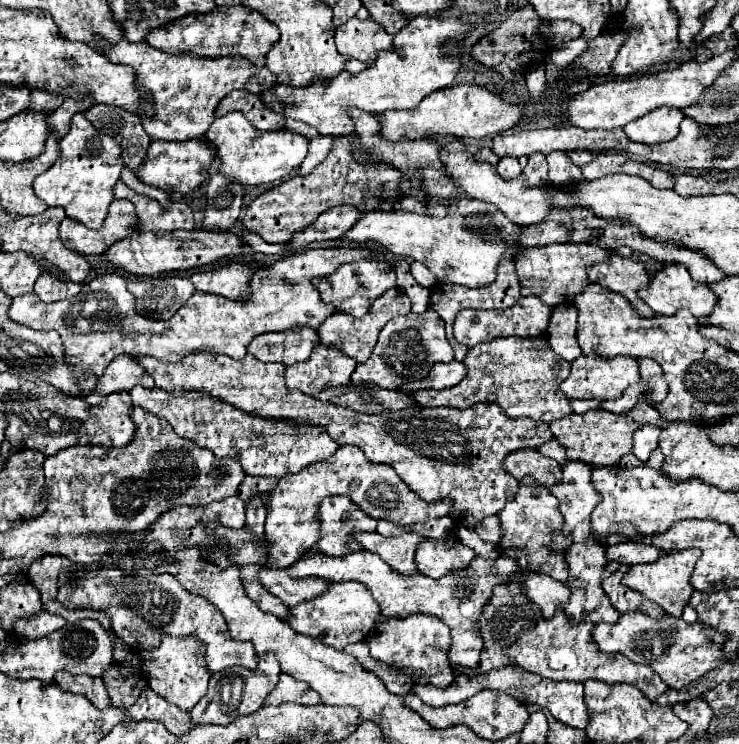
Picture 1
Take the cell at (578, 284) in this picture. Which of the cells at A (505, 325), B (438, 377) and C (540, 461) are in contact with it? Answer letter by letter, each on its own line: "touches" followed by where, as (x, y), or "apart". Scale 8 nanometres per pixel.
A: touches (539, 299)
B: apart
C: apart

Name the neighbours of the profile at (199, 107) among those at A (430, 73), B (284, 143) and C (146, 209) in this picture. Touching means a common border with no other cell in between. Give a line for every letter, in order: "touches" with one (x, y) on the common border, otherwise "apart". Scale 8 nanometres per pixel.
A: touches (268, 89)
B: touches (208, 127)
C: apart

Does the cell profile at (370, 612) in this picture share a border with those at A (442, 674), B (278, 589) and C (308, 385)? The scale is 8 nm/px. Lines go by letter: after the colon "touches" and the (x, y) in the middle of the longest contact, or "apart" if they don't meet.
A: touches (372, 628)
B: touches (312, 599)
C: apart

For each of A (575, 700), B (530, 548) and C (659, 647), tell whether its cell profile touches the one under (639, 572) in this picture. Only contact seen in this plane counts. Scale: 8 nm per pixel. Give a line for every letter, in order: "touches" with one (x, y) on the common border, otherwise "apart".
A: apart
B: apart
C: touches (672, 615)

